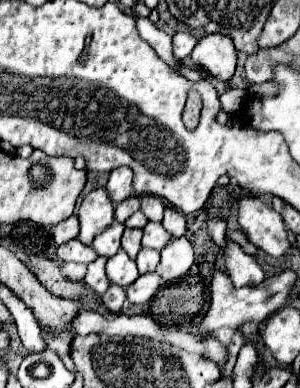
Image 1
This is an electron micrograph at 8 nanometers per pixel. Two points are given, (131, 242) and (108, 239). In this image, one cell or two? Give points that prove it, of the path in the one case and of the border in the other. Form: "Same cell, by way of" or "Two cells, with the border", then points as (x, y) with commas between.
Two cells, with the border (120, 249), (120, 241), (126, 227)

